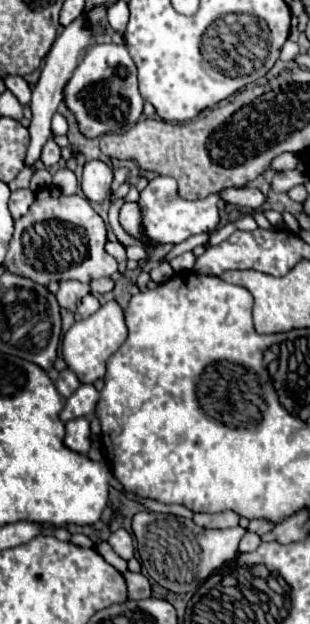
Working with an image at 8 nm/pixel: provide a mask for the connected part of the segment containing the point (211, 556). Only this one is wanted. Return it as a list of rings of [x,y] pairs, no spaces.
[[[153,511],[135,513],[131,527],[137,539],[141,565],[147,569],[155,583],[173,593],[195,591],[215,569],[231,561],[239,553],[237,545],[245,533],[245,529],[239,525],[229,529],[203,529],[191,519],[187,519],[185,523],[185,519],[181,517]]]

